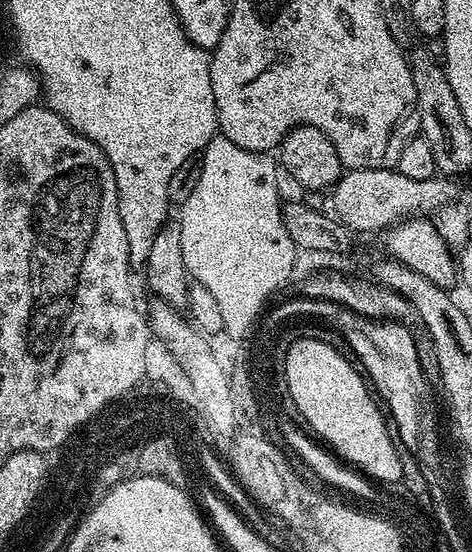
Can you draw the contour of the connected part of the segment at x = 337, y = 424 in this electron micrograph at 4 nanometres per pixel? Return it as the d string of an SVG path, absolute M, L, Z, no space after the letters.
M309 340L290 350L290 390L301 414L301 421L367 479L378 484L401 483L399 447L391 431L382 430L382 418L374 414L373 400L366 398L367 383L358 382L354 375L355 363L349 358L350 363L337 348L334 344Z

